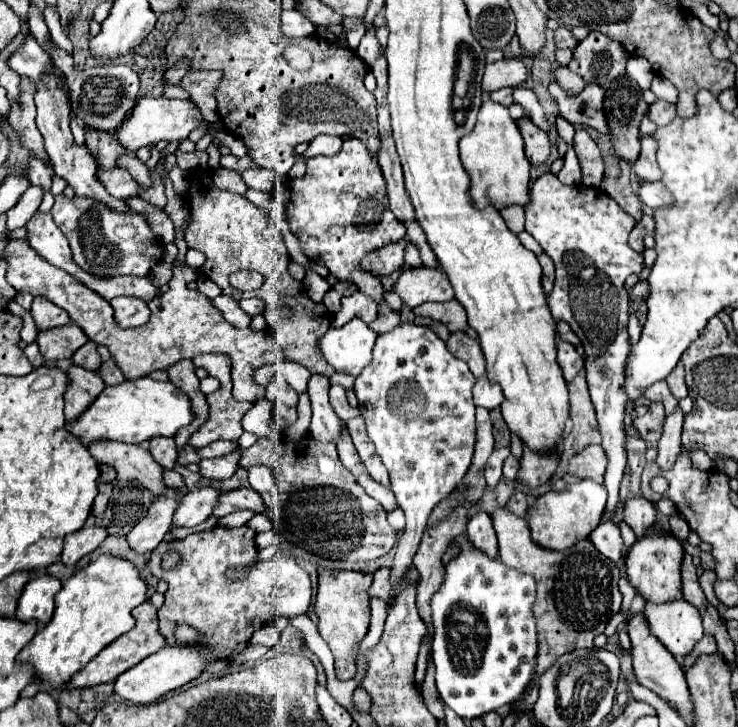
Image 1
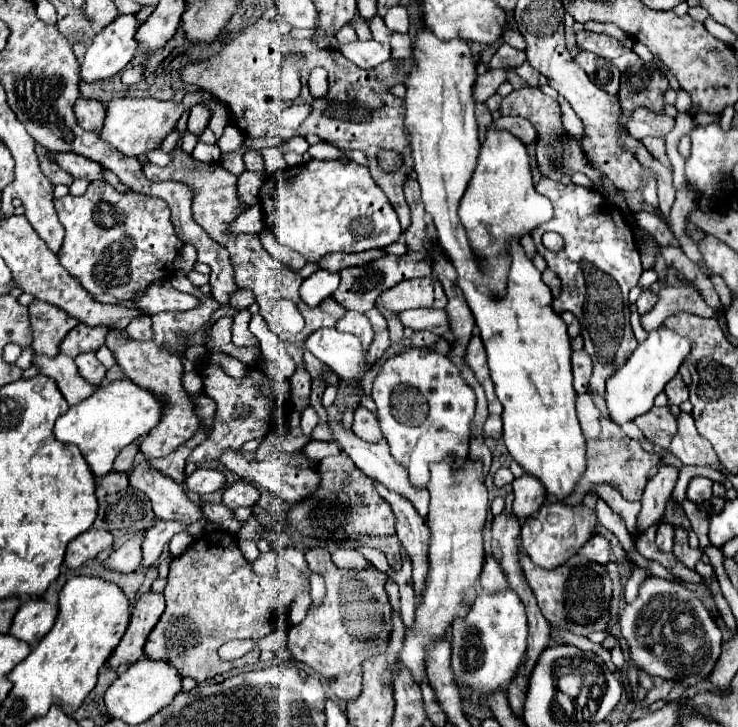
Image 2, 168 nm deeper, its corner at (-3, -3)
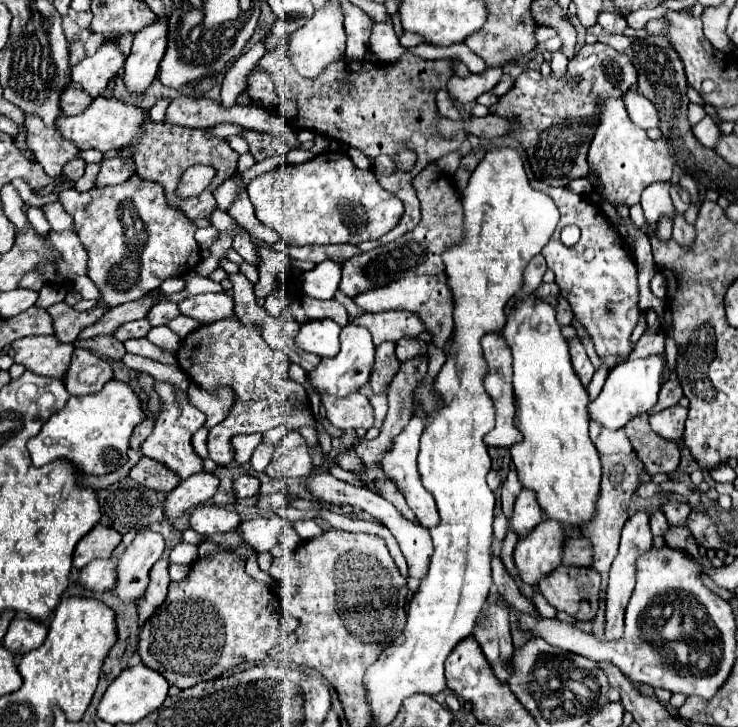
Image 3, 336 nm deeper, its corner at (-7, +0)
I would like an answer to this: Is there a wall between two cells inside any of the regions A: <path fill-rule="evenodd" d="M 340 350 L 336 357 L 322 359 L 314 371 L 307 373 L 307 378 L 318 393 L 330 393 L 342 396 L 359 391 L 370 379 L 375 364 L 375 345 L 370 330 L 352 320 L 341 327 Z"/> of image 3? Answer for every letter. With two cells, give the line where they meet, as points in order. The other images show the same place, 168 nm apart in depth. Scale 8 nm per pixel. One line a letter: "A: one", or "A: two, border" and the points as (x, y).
A: one

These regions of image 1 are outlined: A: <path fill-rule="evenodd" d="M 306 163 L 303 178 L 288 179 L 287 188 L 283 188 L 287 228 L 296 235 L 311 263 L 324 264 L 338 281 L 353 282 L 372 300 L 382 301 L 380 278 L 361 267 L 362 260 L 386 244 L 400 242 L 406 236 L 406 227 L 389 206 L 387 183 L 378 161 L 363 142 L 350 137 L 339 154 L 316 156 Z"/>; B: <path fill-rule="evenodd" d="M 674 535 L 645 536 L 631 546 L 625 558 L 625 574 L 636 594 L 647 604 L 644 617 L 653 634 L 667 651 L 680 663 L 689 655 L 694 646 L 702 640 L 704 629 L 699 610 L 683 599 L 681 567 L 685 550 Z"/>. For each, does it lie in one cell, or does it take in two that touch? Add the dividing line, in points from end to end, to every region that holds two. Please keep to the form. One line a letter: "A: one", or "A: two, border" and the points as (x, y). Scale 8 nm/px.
A: one
B: two, border (682, 599), (679, 598), (666, 602), (649, 601), (647, 603)

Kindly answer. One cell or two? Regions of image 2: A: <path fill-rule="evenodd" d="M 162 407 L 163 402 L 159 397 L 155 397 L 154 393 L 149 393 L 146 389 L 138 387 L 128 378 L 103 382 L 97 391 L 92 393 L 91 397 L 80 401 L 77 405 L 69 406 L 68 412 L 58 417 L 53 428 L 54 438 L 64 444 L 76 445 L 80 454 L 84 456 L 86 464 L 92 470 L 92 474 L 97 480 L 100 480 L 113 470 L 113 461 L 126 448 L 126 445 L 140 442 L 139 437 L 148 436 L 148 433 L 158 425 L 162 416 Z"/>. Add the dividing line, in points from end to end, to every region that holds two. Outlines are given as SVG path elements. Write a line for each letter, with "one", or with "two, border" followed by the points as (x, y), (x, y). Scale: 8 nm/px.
A: one

